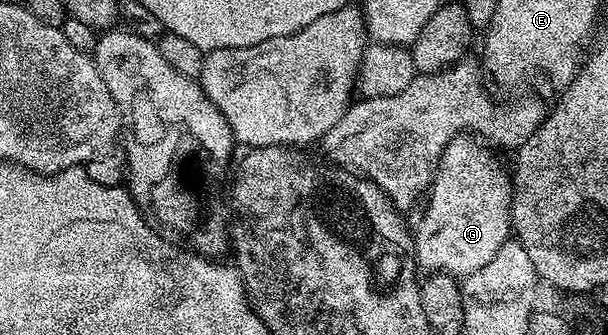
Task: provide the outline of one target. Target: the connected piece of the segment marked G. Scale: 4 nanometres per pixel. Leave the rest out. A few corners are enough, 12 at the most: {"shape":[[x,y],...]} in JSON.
{"shape":[[483,141],[442,152],[421,271],[463,280],[509,241],[512,179]]}

